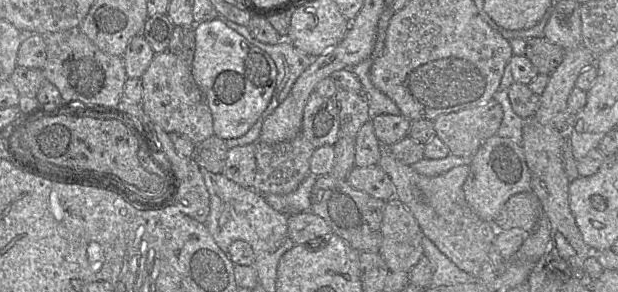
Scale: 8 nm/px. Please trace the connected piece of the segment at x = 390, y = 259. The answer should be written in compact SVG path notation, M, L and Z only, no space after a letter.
M398 198L385 202L378 253L390 272L409 272L424 256L424 235L414 216Z

